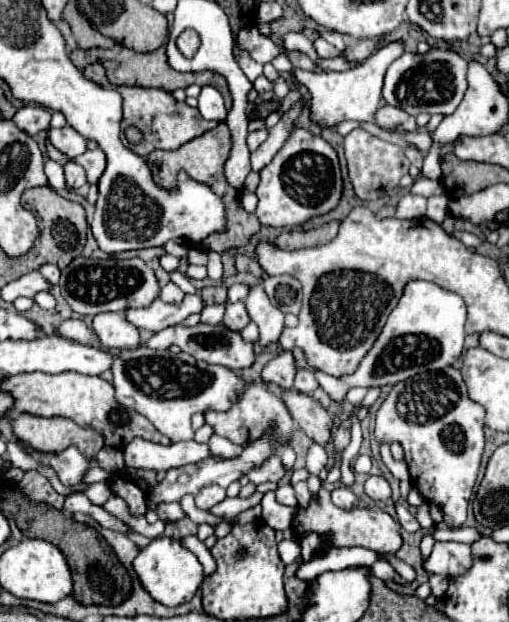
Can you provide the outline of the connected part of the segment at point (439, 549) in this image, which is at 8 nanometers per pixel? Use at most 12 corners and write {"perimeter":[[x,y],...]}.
{"perimeter":[[435,542],[427,574],[455,578],[473,564],[471,544]]}

